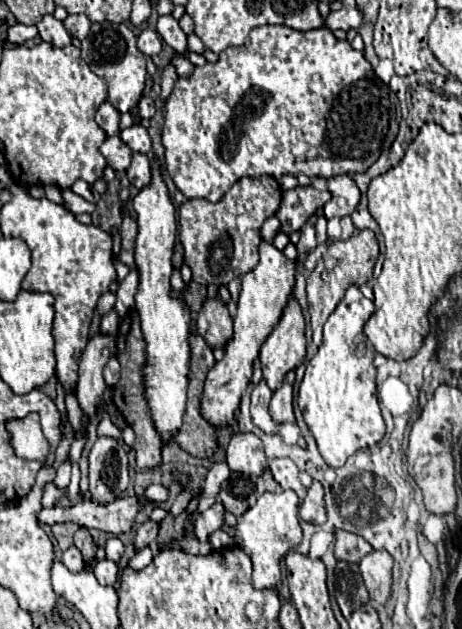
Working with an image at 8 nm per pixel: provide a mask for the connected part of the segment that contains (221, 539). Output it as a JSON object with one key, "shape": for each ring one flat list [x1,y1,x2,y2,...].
{"shape":[[220,529,215,531,208,541,213,545,213,547,215,547,215,550,224,547,233,547,235,545,234,539,229,536,228,533]]}

